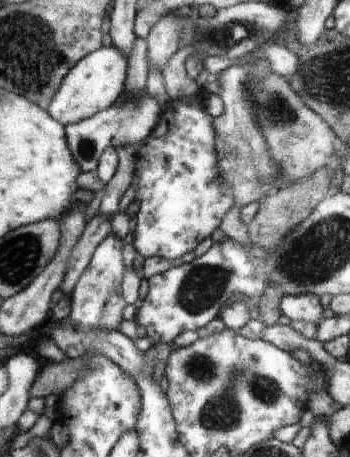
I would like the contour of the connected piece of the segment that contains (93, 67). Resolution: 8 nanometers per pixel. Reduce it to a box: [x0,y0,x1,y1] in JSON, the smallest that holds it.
[48,44,128,125]

